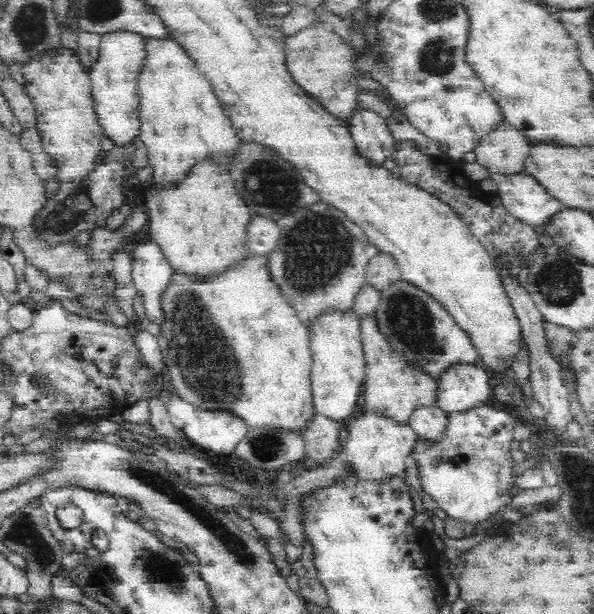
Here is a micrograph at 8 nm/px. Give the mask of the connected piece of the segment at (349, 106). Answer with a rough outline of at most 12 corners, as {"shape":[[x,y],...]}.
{"shape":[[322,22],[285,36],[294,82],[345,122],[360,92],[348,42]]}

